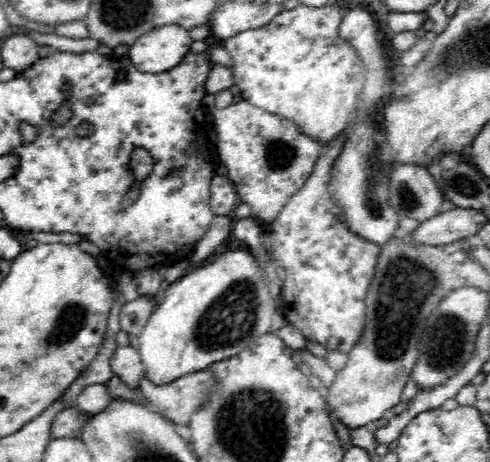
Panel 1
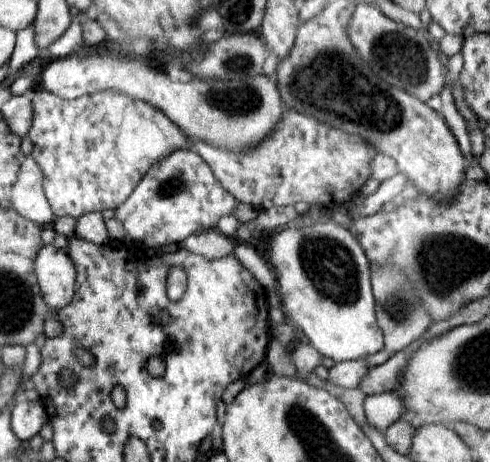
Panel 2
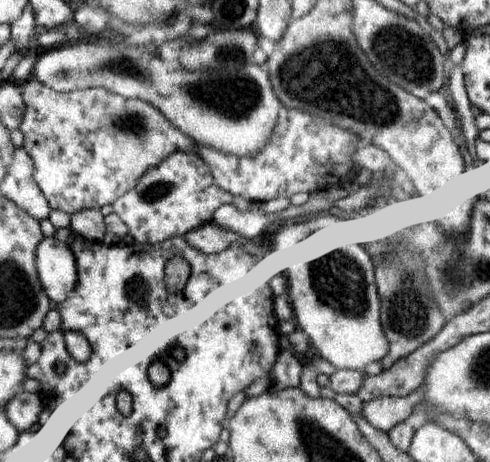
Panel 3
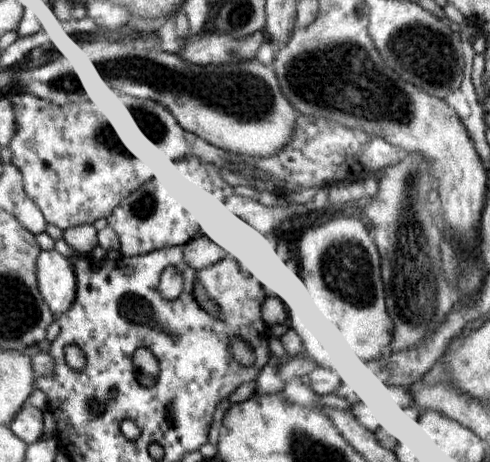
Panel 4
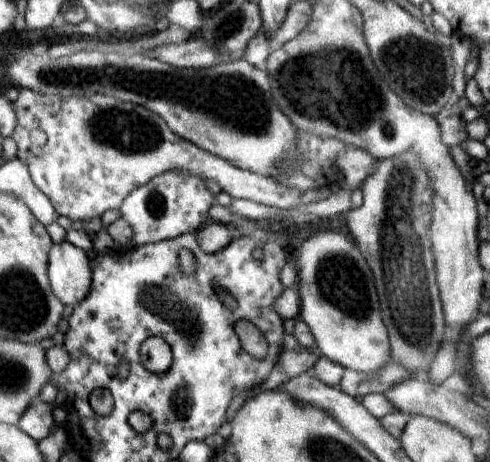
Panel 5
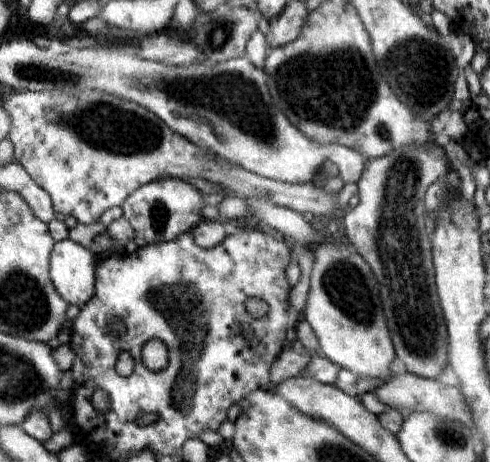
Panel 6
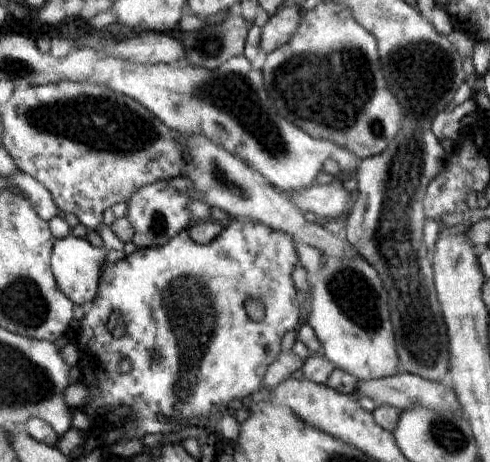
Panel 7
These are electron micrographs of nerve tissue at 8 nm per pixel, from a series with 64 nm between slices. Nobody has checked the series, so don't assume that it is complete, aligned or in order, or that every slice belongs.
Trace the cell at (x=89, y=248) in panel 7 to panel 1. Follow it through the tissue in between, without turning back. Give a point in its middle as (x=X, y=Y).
(x=157, y=52)

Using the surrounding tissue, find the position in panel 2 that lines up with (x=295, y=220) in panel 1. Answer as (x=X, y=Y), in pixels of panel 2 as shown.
(x=244, y=180)

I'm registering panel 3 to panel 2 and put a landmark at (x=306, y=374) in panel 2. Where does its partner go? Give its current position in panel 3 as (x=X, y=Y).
(x=311, y=382)

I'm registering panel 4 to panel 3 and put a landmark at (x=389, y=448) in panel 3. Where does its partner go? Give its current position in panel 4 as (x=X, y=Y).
(x=377, y=452)

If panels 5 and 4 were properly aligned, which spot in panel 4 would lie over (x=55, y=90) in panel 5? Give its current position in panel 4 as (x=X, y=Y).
(x=48, y=96)

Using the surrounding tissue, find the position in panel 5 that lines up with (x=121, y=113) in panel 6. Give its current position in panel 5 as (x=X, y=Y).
(x=121, y=113)

